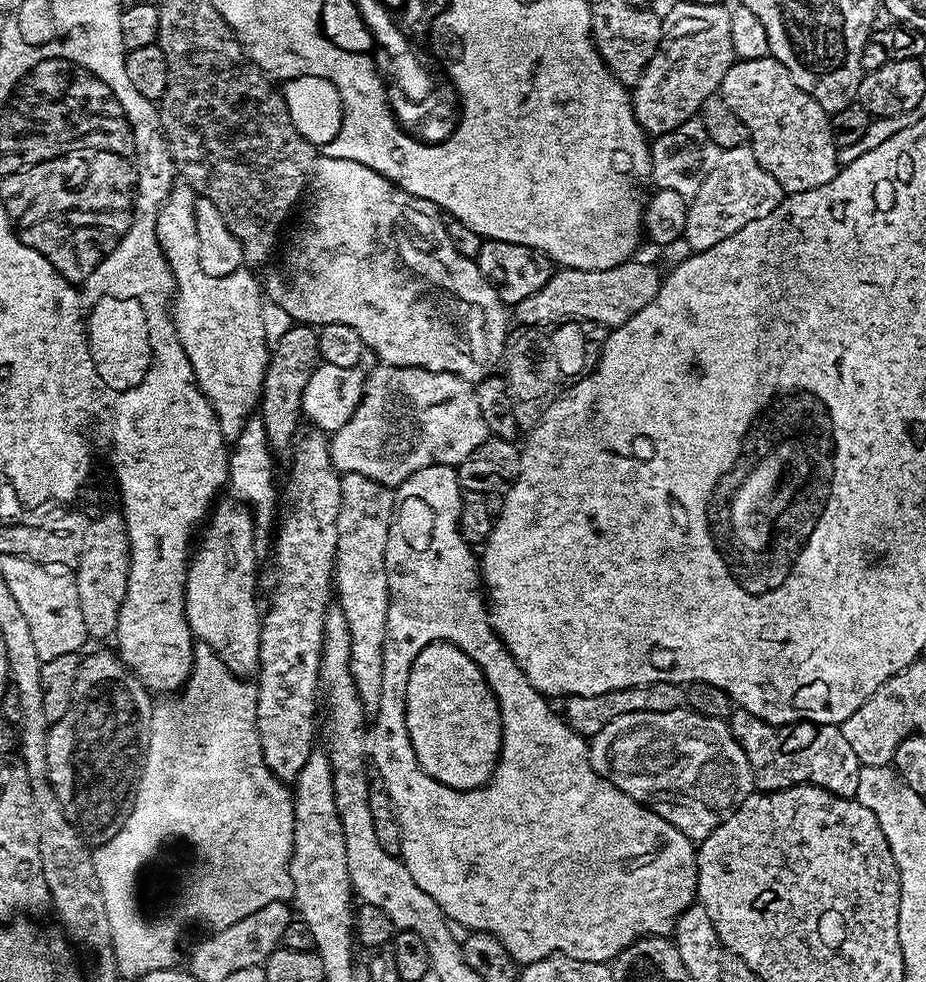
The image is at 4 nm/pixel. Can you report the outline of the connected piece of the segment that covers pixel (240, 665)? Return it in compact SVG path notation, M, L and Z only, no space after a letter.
M224 500L212 512L212 517L208 520L208 525L204 528L204 533L199 533L198 543L195 545L194 551L190 556L188 566L188 578L184 582L184 617L188 620L188 627L192 630L192 635L199 643L208 644L213 649L216 656L222 660L229 671L235 676L241 678L247 677L247 672L255 673L260 662L260 625L262 623L261 609L256 609L256 549L258 543L253 536L253 519L252 513L247 507L241 506L239 503Z

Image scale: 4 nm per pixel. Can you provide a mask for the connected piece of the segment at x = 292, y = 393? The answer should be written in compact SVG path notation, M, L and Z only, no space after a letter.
M299 322L291 326L293 328L286 329L277 340L275 337L271 345L258 405L258 416L265 424L266 438L269 445L276 450L284 447L287 449L297 439L296 427L302 423L303 390L320 360L317 329Z

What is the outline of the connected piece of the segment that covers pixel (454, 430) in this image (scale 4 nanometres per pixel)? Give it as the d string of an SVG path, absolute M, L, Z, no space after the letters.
M383 362L375 366L377 368L372 373L367 373L360 404L349 418L349 422L352 423L352 444L356 444L352 452L356 452L356 456L376 457L376 452L368 452L372 444L382 444L385 450L390 452L402 452L407 448L408 464L400 464L400 468L396 468L392 476L384 476L384 472L388 472L388 468L384 468L388 460L368 460L368 464L348 464L348 428L342 425L339 430L331 433L328 446L332 467L337 472L343 474L349 472L351 468L364 468L364 476L368 476L371 480L378 480L389 486L398 486L410 474L431 464L455 466L462 463L466 458L470 458L470 454L478 446L482 446L484 440L489 439L486 422L483 421L482 410L479 409L478 398L475 397L476 389L469 381L449 372L435 372L429 368L399 368Z

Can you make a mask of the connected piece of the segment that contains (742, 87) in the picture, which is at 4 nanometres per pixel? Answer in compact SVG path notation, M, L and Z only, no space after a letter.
M771 54L757 60L736 60L730 66L726 78L720 83L720 97L738 114L738 118L746 126L748 139L754 150L754 158L773 178L781 184L785 193L814 190L826 182L830 182L838 171L838 149L832 137L832 121L829 113L818 106L810 94L806 94L790 78L786 66L778 62Z

